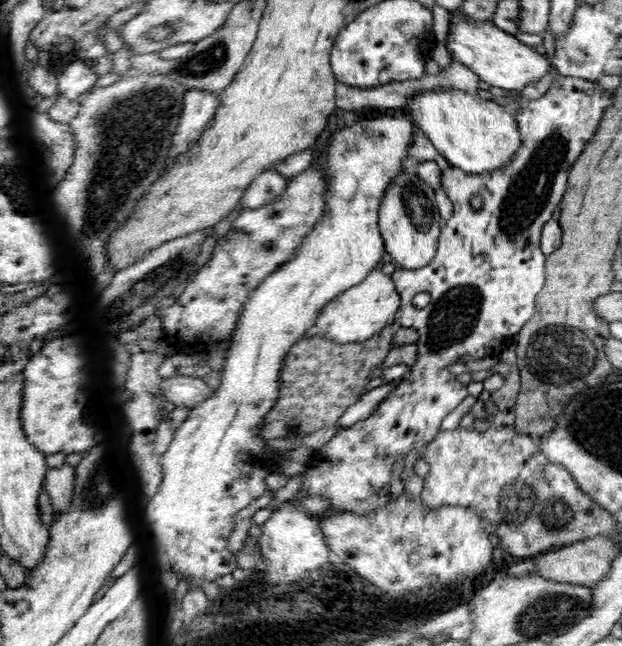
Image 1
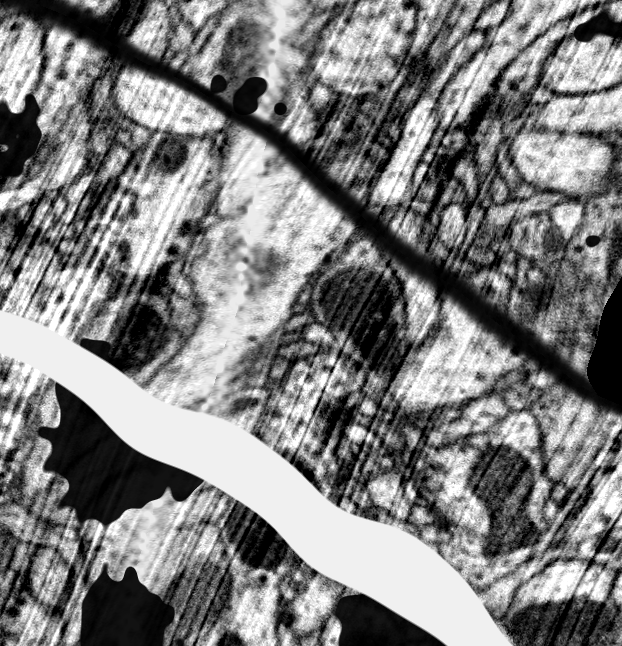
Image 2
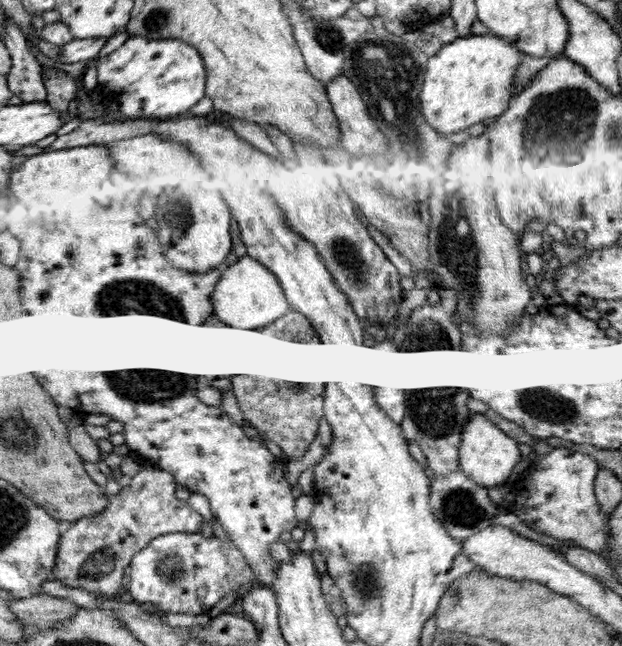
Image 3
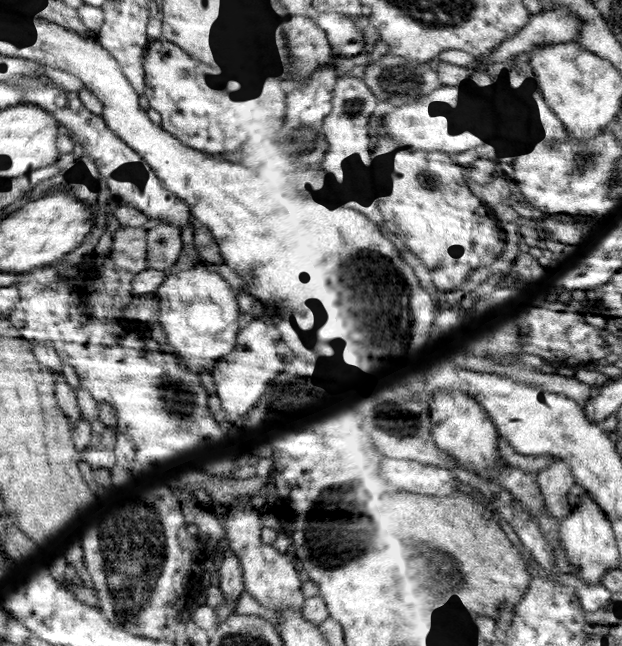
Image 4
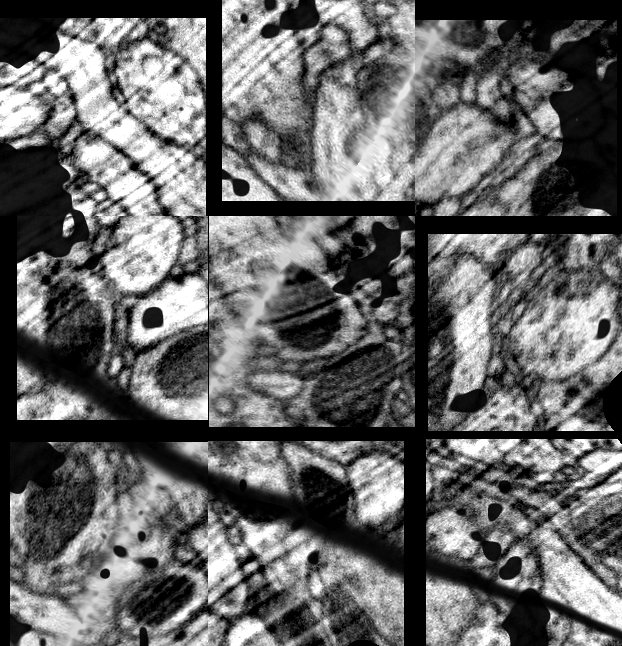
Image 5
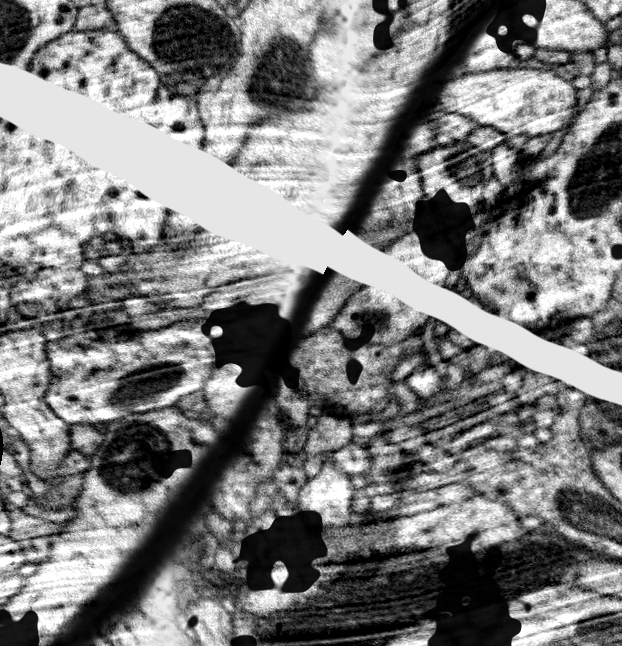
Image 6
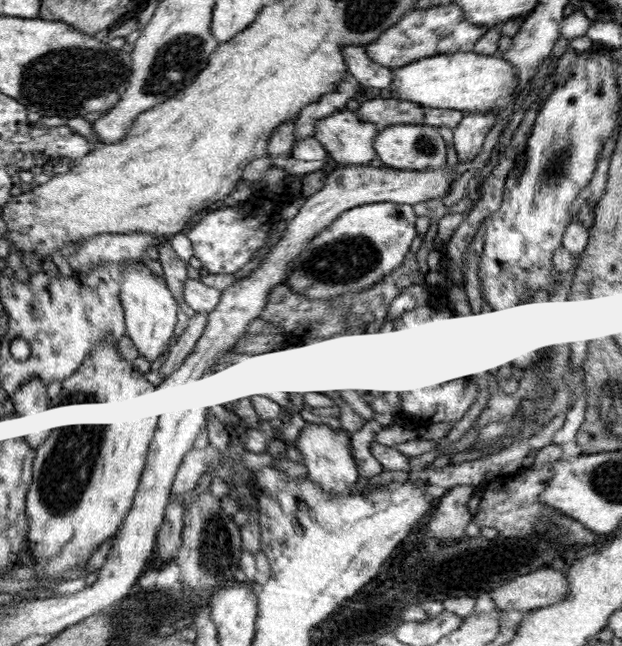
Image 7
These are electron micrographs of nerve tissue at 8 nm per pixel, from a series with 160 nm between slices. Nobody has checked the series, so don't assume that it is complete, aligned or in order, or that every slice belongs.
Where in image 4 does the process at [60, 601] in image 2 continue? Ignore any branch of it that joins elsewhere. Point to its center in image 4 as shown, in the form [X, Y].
[553, 483]

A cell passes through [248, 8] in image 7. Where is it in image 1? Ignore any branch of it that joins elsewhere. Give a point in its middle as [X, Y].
[198, 109]

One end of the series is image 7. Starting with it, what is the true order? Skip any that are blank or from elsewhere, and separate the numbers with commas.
7, 6, 1, 3, 5, 4, 2

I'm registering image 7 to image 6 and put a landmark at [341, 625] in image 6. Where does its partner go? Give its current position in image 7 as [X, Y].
[357, 622]

